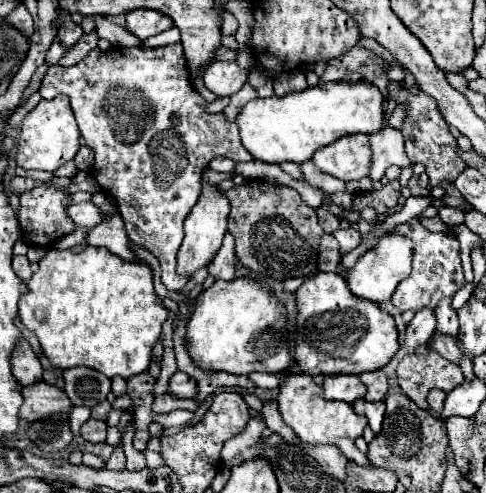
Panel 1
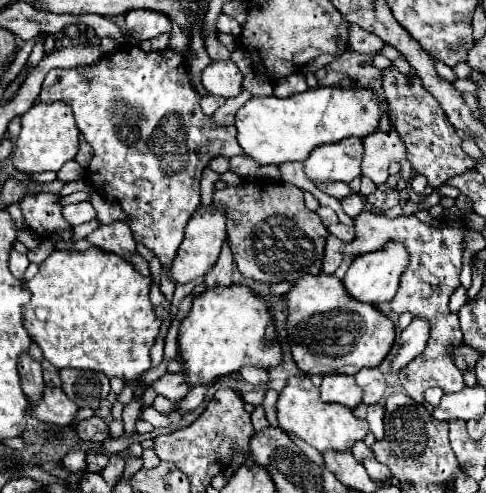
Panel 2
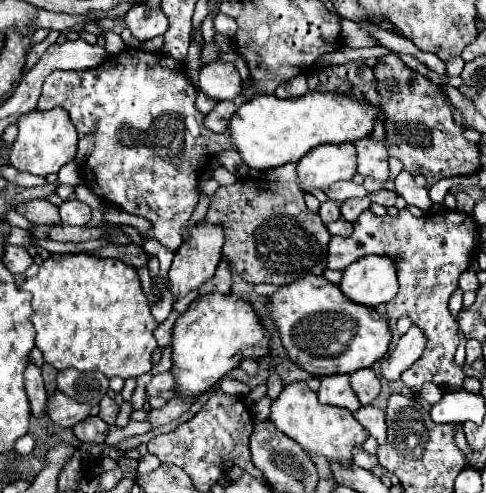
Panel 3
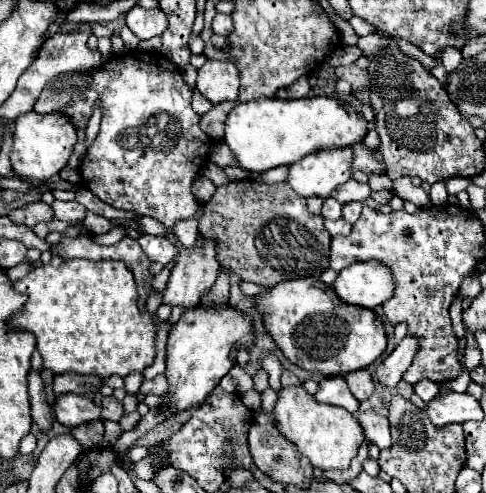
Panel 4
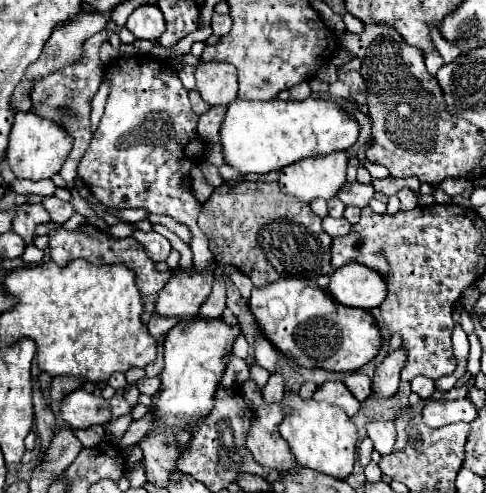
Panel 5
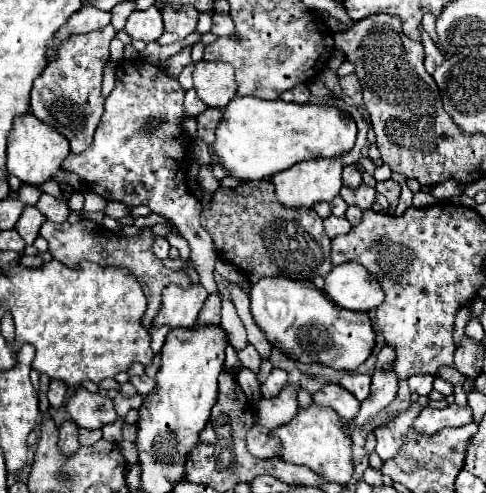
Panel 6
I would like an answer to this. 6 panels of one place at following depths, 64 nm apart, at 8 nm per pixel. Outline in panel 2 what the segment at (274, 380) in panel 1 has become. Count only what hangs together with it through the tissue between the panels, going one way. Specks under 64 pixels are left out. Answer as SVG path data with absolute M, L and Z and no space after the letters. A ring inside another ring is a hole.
M246 366L244 370L240 370L240 374L242 374L242 378L244 378L246 382L250 382L250 384L264 384L264 382L268 382L266 372L260 370L260 368L254 368L254 366Z

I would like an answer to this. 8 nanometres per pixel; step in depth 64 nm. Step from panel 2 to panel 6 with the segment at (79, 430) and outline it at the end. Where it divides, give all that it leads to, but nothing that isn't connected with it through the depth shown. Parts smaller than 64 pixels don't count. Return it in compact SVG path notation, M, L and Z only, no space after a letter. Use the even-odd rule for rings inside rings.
M80 430L80 444L82 446L92 446L102 438L102 430Z

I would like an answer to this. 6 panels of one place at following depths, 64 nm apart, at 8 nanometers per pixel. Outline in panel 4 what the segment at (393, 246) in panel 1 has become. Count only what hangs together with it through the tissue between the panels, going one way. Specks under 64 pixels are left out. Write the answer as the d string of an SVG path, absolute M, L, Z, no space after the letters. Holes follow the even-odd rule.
M350 264L338 272L332 290L346 304L376 308L394 292L394 280L388 268L380 264Z

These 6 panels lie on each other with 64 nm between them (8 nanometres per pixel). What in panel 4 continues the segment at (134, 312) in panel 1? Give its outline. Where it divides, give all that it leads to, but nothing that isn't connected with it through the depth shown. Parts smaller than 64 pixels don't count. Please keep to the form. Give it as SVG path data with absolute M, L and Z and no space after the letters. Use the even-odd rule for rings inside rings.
M52 258L50 264L32 268L12 286L16 292L26 294L28 300L22 312L8 318L8 328L36 336L46 370L54 374L96 374L100 378L118 374L124 378L128 372L142 372L154 362L156 330L148 312L138 308L134 276L124 262L92 262L84 258L62 262Z

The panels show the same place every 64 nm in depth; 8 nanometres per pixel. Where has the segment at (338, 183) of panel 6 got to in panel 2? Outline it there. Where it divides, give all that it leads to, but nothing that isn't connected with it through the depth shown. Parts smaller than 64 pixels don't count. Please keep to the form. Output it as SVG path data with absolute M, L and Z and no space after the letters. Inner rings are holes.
M348 138L336 144L324 144L312 150L302 162L304 172L312 182L350 182L360 176L360 138Z

